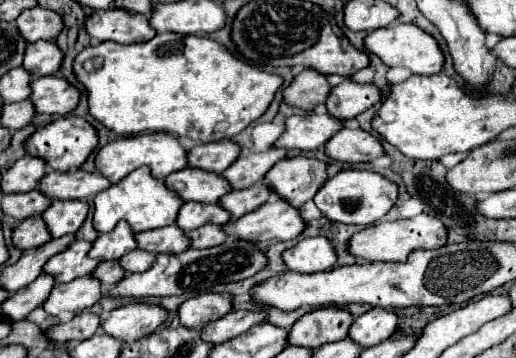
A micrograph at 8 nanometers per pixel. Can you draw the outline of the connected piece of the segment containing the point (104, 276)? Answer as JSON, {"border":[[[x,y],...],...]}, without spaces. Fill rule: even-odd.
{"border":[[[99,262],[99,266],[91,272],[93,278],[97,278],[101,282],[101,290],[109,290],[109,286],[113,286],[113,282],[119,282],[125,274],[121,274],[117,262]]]}

